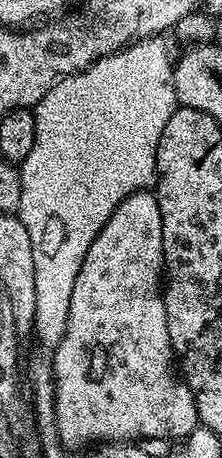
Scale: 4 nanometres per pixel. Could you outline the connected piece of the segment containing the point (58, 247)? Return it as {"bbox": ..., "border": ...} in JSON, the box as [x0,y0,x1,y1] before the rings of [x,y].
{"bbox":[16,36,180,346],"border":[[[150,36],[147,40],[138,40],[135,44],[130,44],[127,48],[121,48],[118,52],[113,52],[110,56],[100,58],[92,66],[88,66],[82,72],[77,72],[71,76],[65,76],[40,102],[35,104],[32,111],[36,118],[36,142],[32,146],[28,158],[24,158],[20,165],[22,170],[22,185],[20,186],[20,206],[16,213],[19,220],[24,222],[24,230],[28,230],[28,239],[32,242],[32,266],[36,266],[36,318],[34,319],[34,329],[36,336],[44,340],[49,346],[56,346],[64,338],[66,327],[68,326],[68,314],[72,306],[72,288],[76,286],[76,276],[80,274],[80,266],[84,262],[84,254],[88,254],[88,246],[96,242],[96,234],[112,218],[116,206],[124,202],[133,192],[141,192],[149,189],[156,180],[156,150],[160,146],[160,138],[164,134],[164,126],[168,126],[168,118],[180,105],[176,98],[174,89],[174,66],[170,48],[165,44],[162,36]]]}

